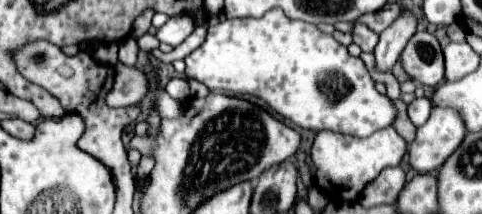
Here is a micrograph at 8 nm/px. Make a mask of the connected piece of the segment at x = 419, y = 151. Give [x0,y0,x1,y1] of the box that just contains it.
[408,109,466,173]

